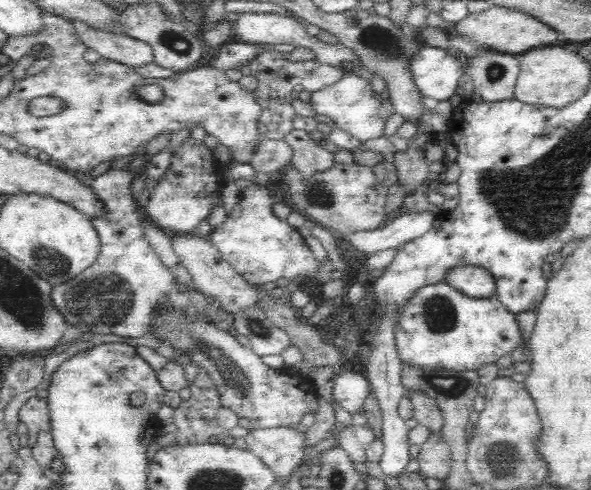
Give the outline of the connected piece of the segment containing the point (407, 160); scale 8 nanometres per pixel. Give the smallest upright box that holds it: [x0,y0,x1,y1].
[394,148,429,194]

